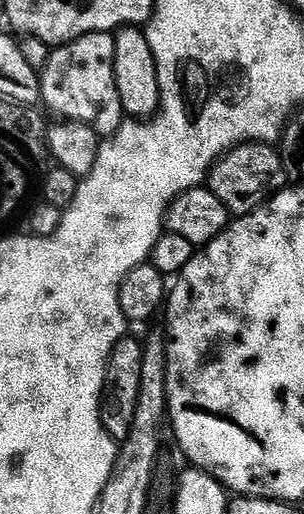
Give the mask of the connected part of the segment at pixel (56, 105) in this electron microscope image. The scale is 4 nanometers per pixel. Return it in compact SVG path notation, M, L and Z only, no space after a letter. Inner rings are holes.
M91 33L90 35L82 35L78 39L68 41L64 45L57 45L49 52L48 62L44 69L39 70L40 75L40 99L43 108L53 113L53 118L63 119L65 121L77 121L83 125L89 125L95 133L99 133L101 138L107 139L116 133L122 122L126 119L124 108L122 107L122 99L118 99L118 83L114 79L114 36L112 33Z

